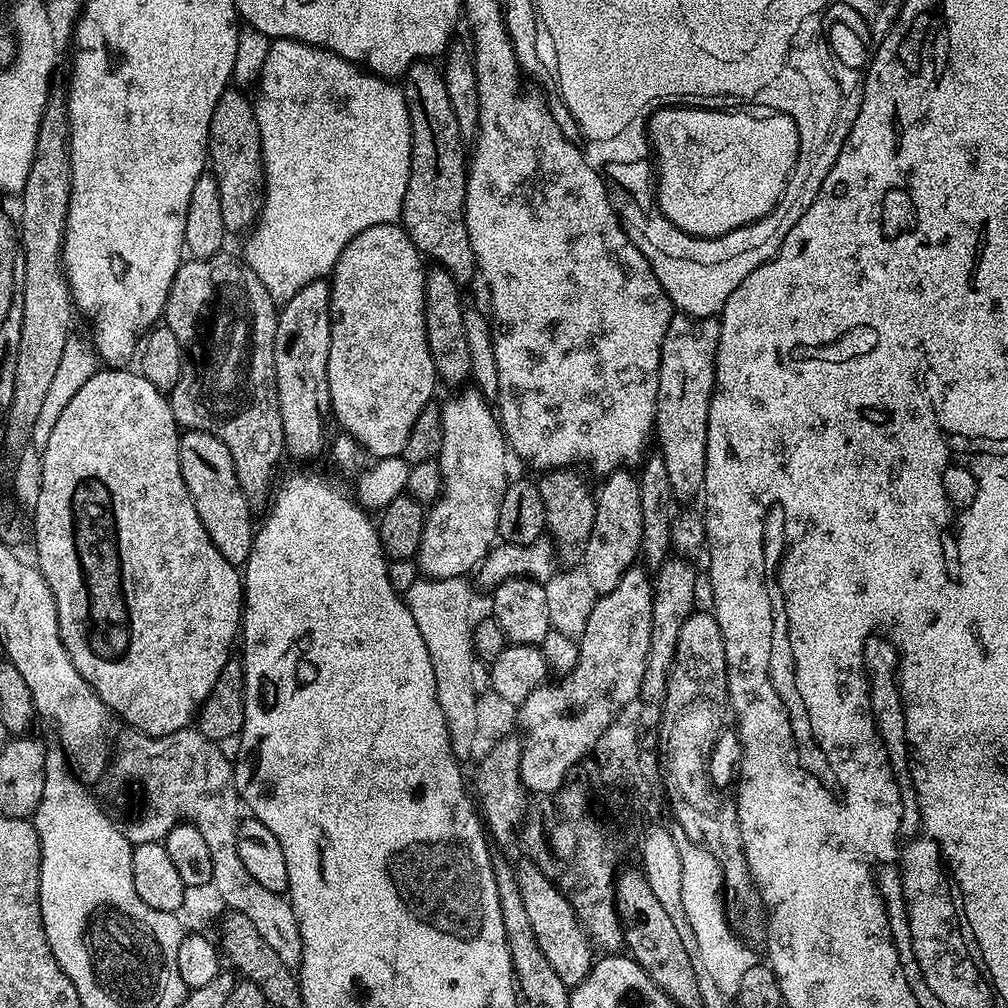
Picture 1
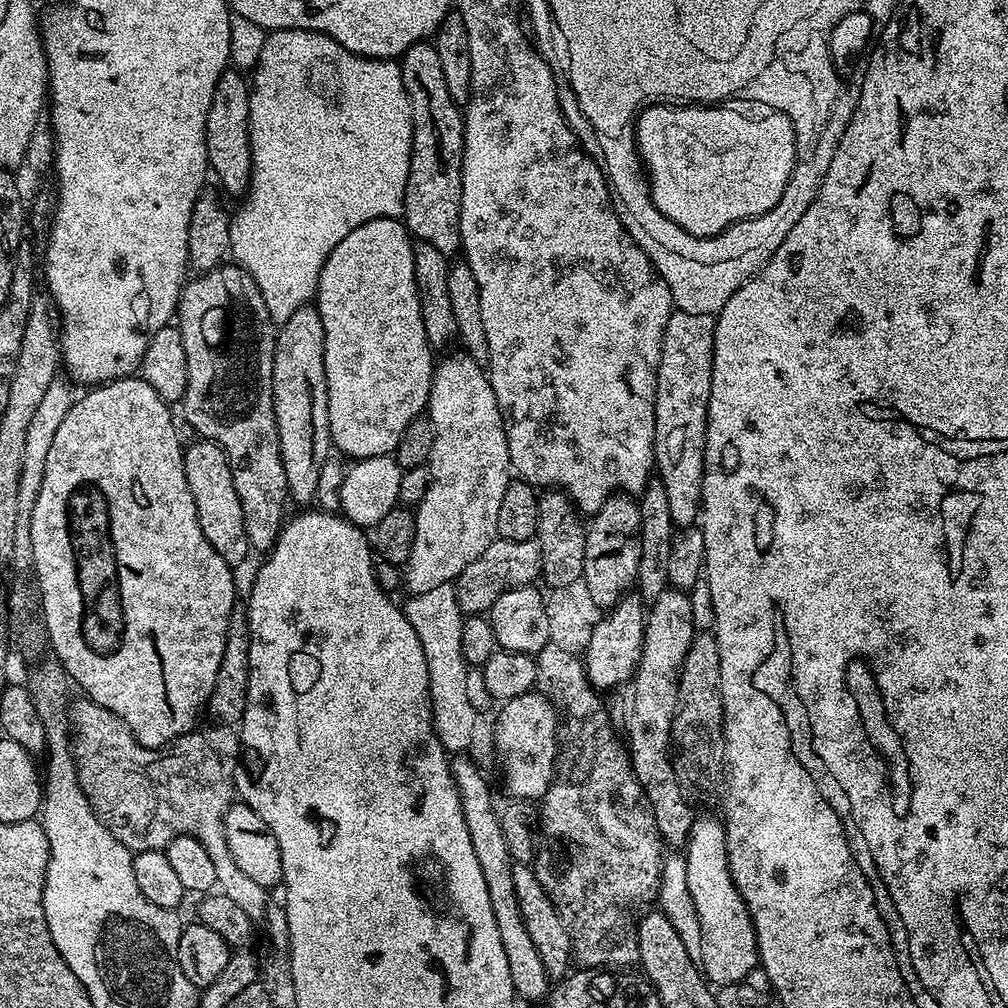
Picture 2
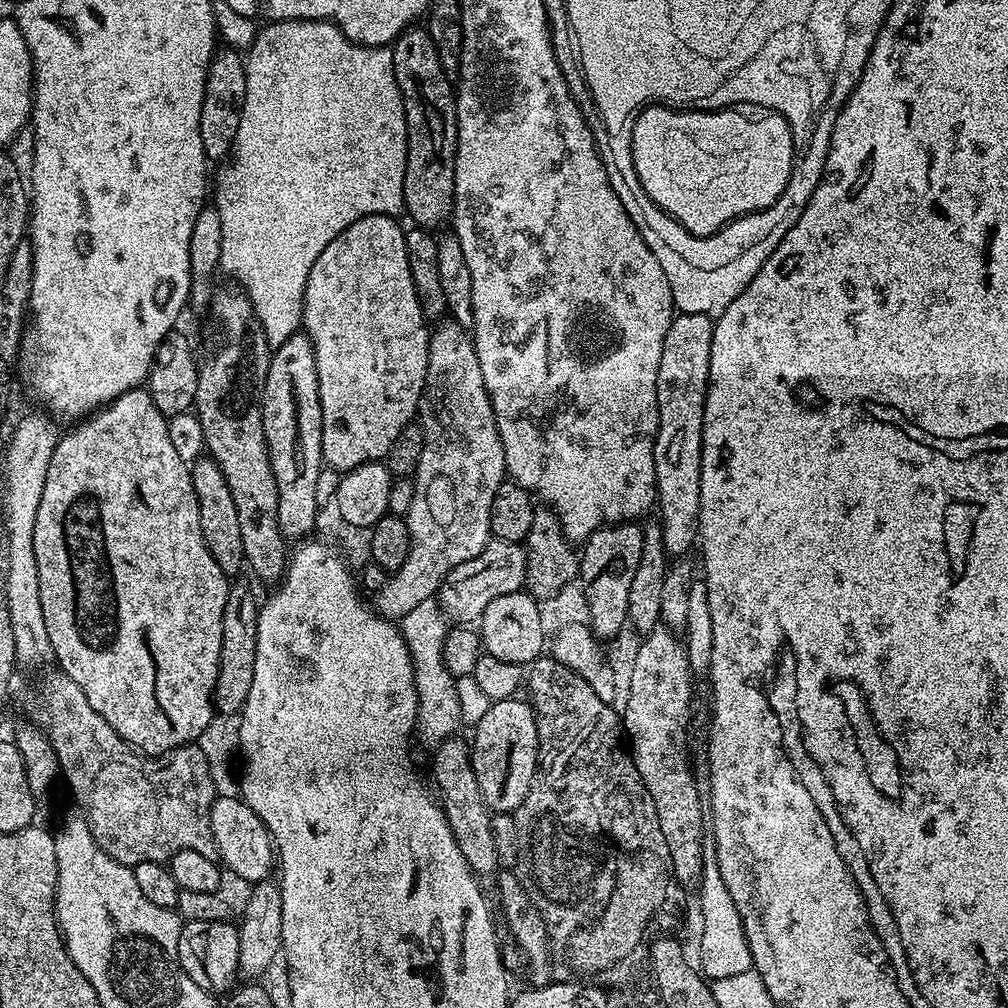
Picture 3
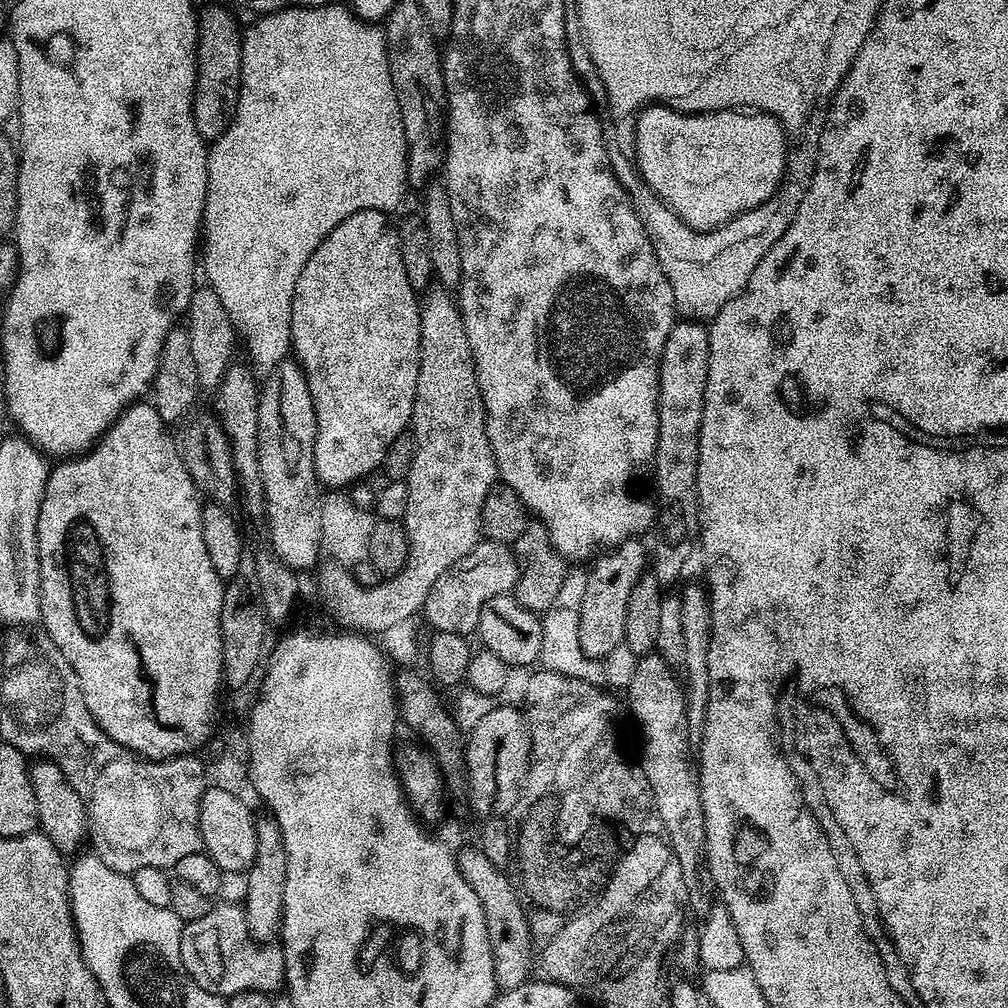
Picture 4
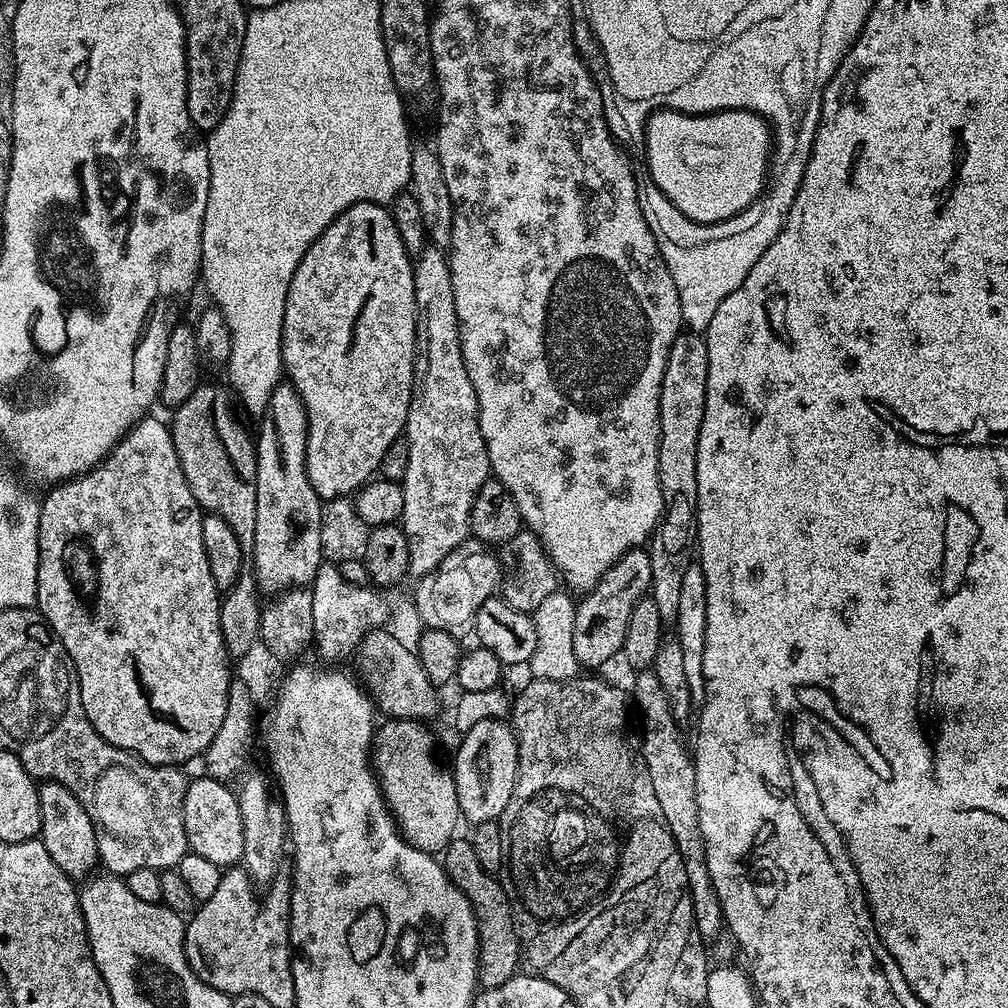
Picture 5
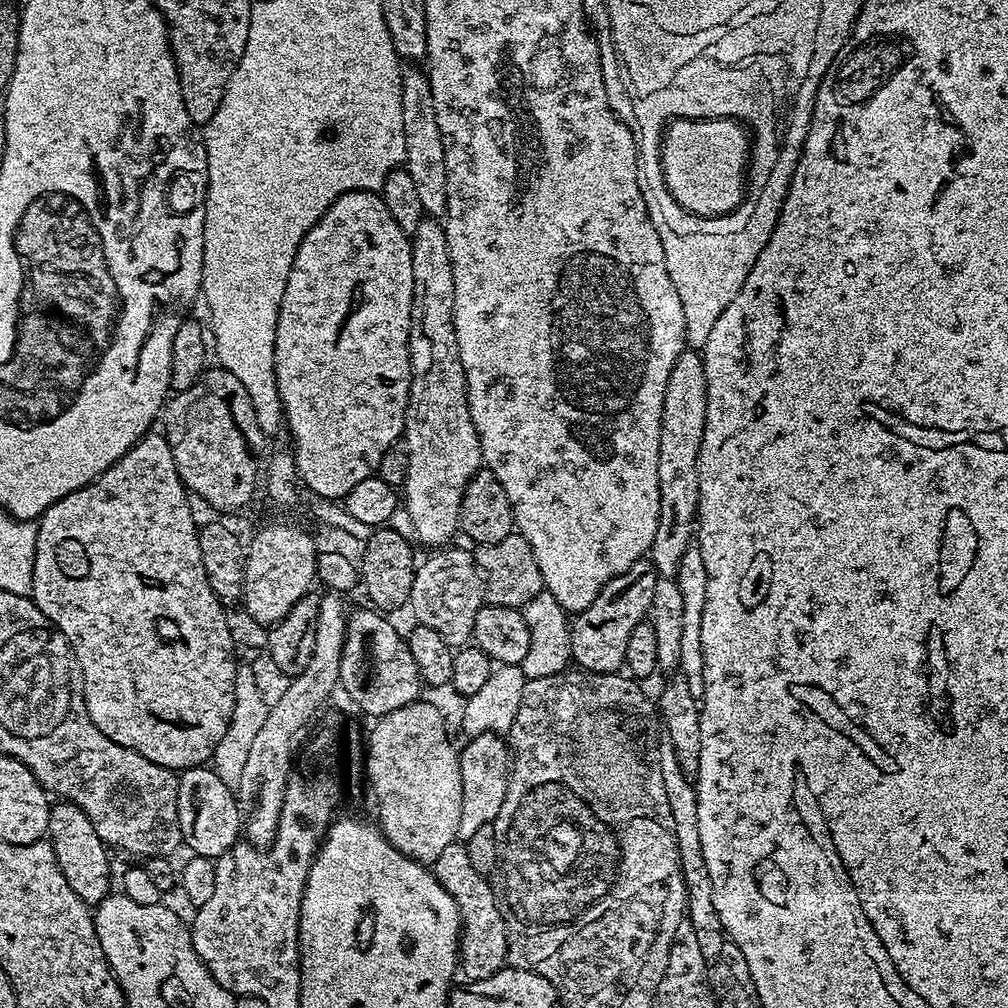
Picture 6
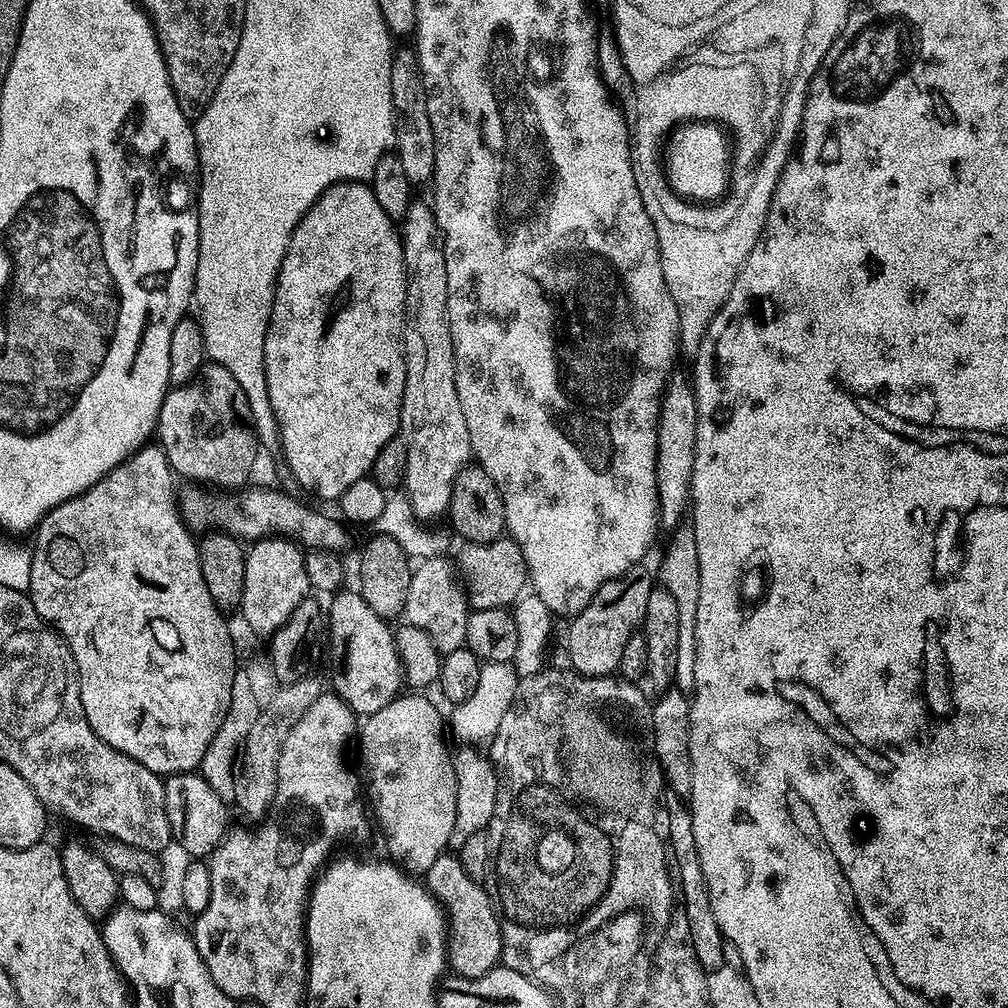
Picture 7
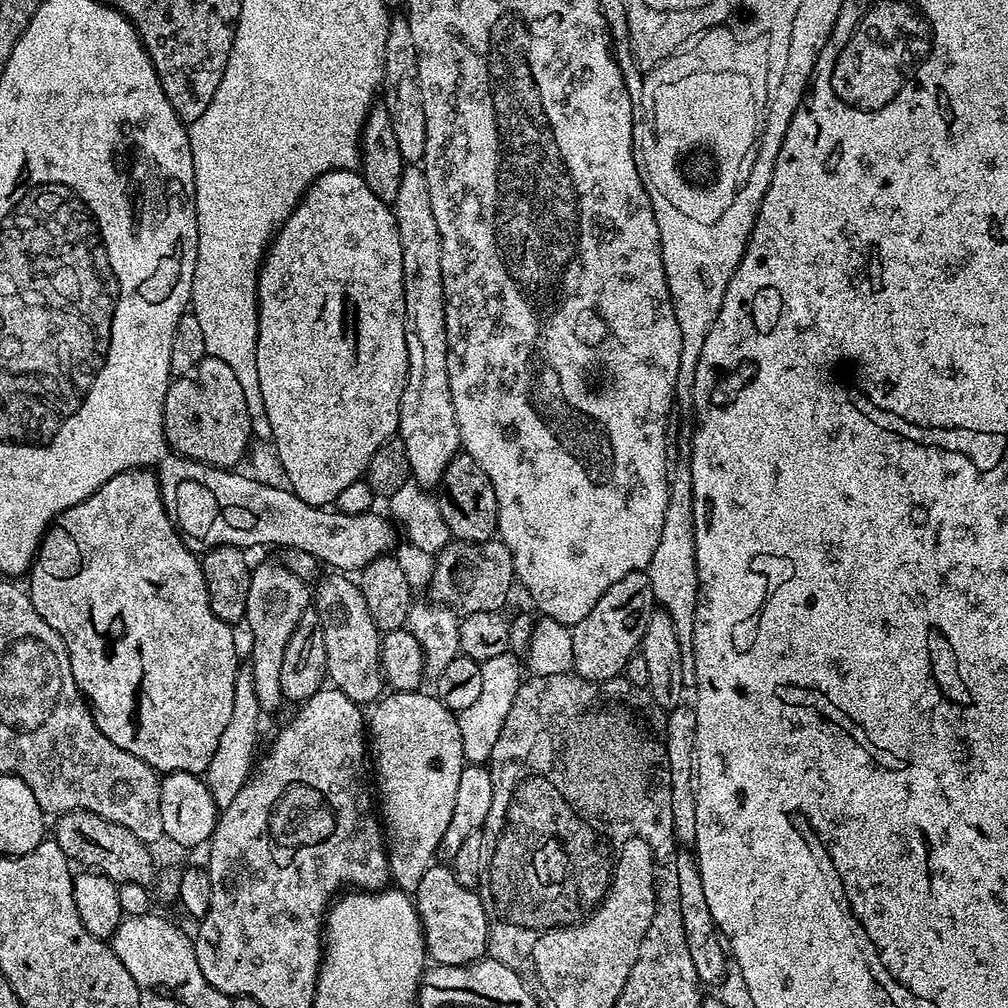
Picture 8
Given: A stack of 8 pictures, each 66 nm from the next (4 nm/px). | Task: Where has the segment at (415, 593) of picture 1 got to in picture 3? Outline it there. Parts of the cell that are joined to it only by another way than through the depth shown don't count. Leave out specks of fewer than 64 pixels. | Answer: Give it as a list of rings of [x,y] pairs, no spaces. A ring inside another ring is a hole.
[[[427,599],[414,606],[400,621],[400,629],[410,650],[415,670],[416,692],[419,694],[417,735],[430,748],[437,748],[441,742],[451,739],[463,725],[462,708],[459,703],[456,679],[445,668],[444,646],[448,619],[441,610],[439,601]]]

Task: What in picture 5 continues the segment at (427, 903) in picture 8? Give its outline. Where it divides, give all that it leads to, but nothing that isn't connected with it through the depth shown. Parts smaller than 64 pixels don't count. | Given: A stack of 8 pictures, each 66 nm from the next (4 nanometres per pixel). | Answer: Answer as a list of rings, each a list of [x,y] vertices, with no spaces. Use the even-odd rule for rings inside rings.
[[[454,838],[448,843],[448,847],[442,853],[442,863],[454,886],[458,886],[458,890],[462,890],[462,894],[466,894],[466,898],[472,903],[474,926],[480,939],[479,983],[484,988],[502,986],[502,982],[517,975],[519,968],[516,967],[521,967],[522,964],[520,939],[512,917],[514,904],[503,883],[493,873],[482,870],[478,854],[474,854],[471,839],[460,839]]]

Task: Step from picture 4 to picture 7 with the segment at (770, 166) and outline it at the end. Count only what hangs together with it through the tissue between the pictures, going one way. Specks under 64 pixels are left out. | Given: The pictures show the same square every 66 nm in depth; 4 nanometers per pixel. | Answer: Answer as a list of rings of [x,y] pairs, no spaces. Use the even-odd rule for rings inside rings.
[[[689,122],[677,127],[667,141],[666,156],[667,152],[666,179],[677,196],[692,202],[716,202],[727,193],[730,140],[719,124]]]

